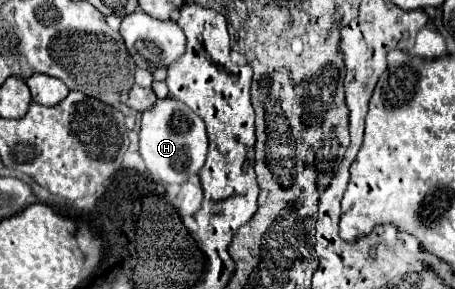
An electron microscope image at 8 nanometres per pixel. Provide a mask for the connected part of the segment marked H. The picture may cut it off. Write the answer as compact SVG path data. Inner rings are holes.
M176 98L156 100L152 108L142 112L140 122L140 154L146 162L148 172L158 182L182 184L190 176L198 174L206 162L208 134L204 120L194 114L184 102Z

